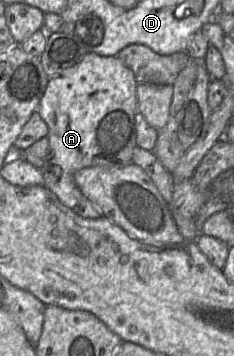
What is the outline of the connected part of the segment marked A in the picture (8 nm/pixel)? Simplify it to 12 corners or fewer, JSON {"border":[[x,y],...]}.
{"border":[[87,52],[51,77],[40,170],[81,217],[85,167],[132,163],[136,87],[117,56]]}

